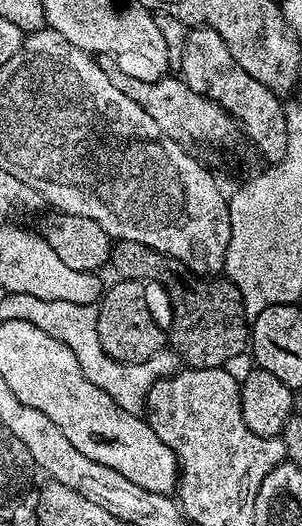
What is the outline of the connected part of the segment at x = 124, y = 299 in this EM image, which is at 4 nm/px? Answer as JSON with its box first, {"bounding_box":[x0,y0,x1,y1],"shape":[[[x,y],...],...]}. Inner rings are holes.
{"bounding_box":[96,280,166,364],"shape":[[[116,280],[112,287],[110,285],[103,291],[96,311],[98,312],[98,344],[102,346],[102,352],[110,356],[115,362],[125,362],[126,364],[142,364],[142,360],[150,360],[166,346],[166,330],[158,319],[152,315],[152,310],[148,307],[148,294],[145,283],[135,280]]]}

